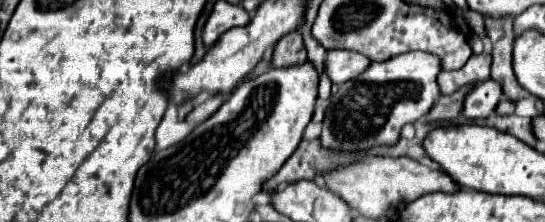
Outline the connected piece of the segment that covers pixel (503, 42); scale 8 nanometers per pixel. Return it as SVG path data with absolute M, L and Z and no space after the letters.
M484 16L484 32L492 46L492 74L490 78L502 84L504 96L512 102L518 102L522 98L528 98L528 92L520 88L514 70L512 70L512 42L514 42L514 30L512 30L512 16L504 16L504 20L492 20L490 16Z

